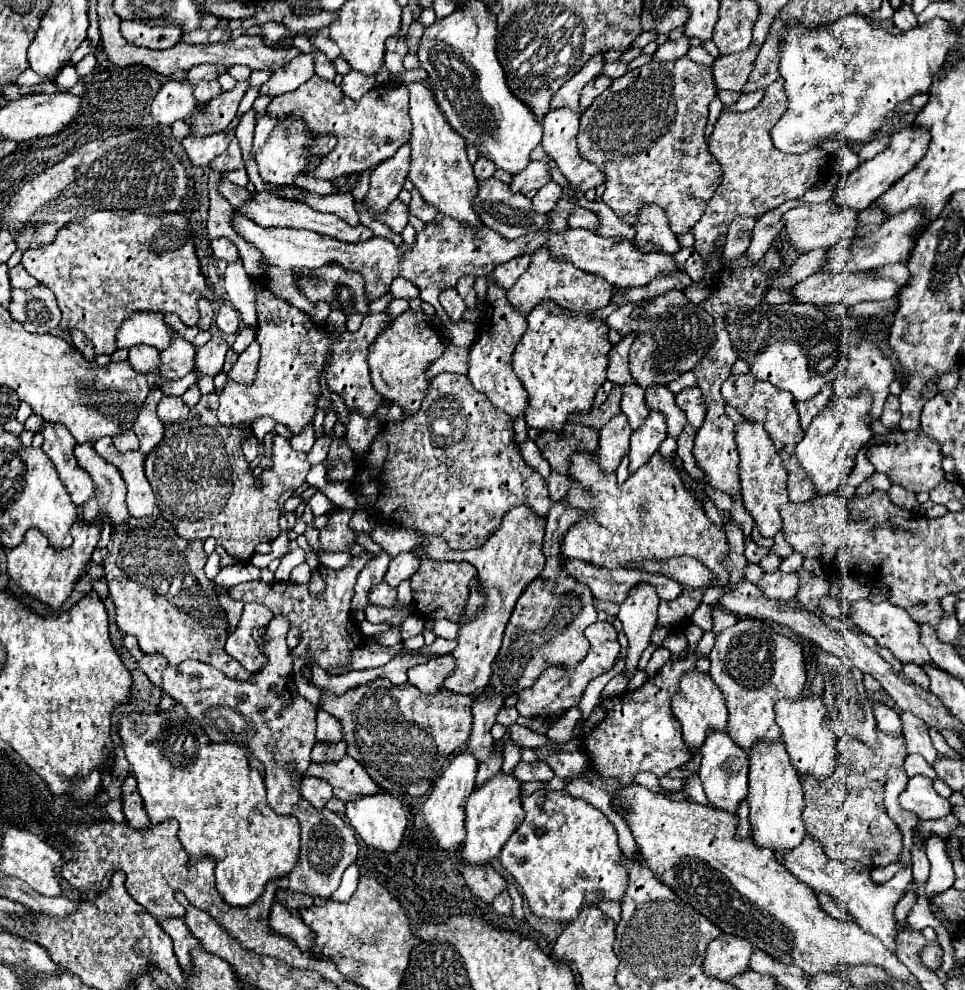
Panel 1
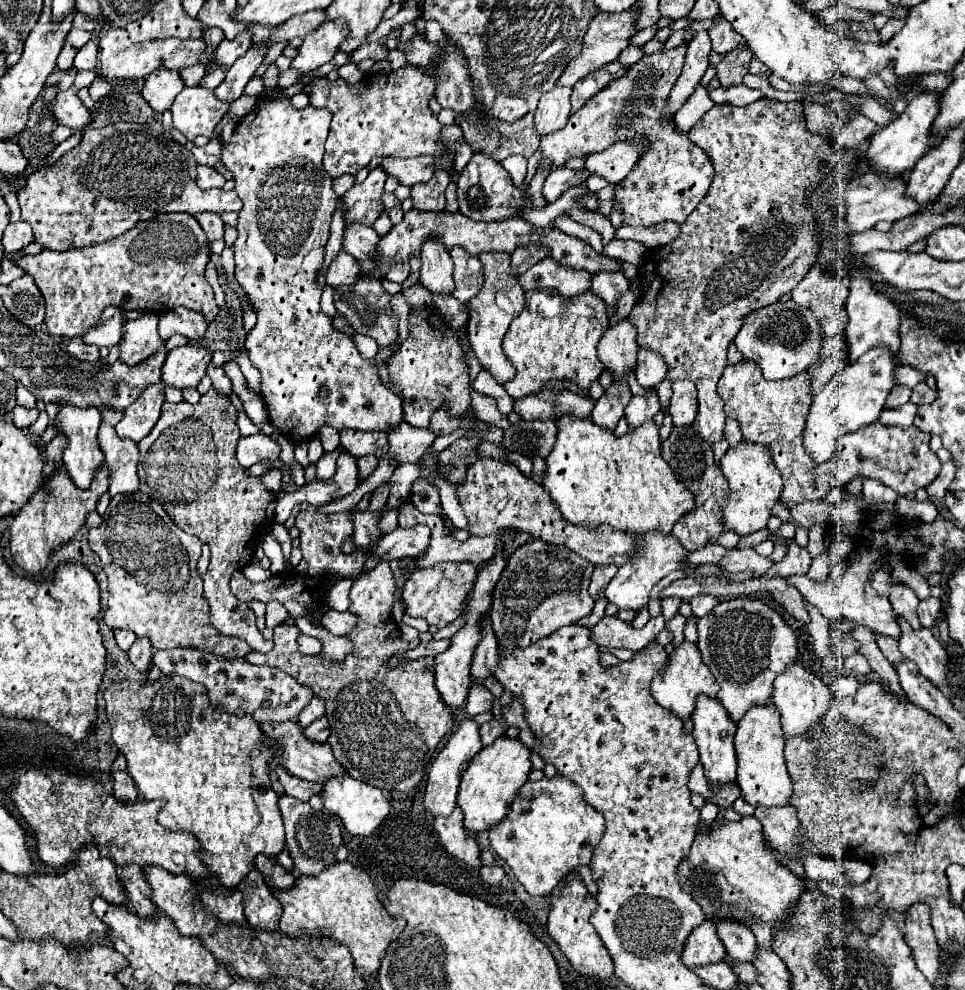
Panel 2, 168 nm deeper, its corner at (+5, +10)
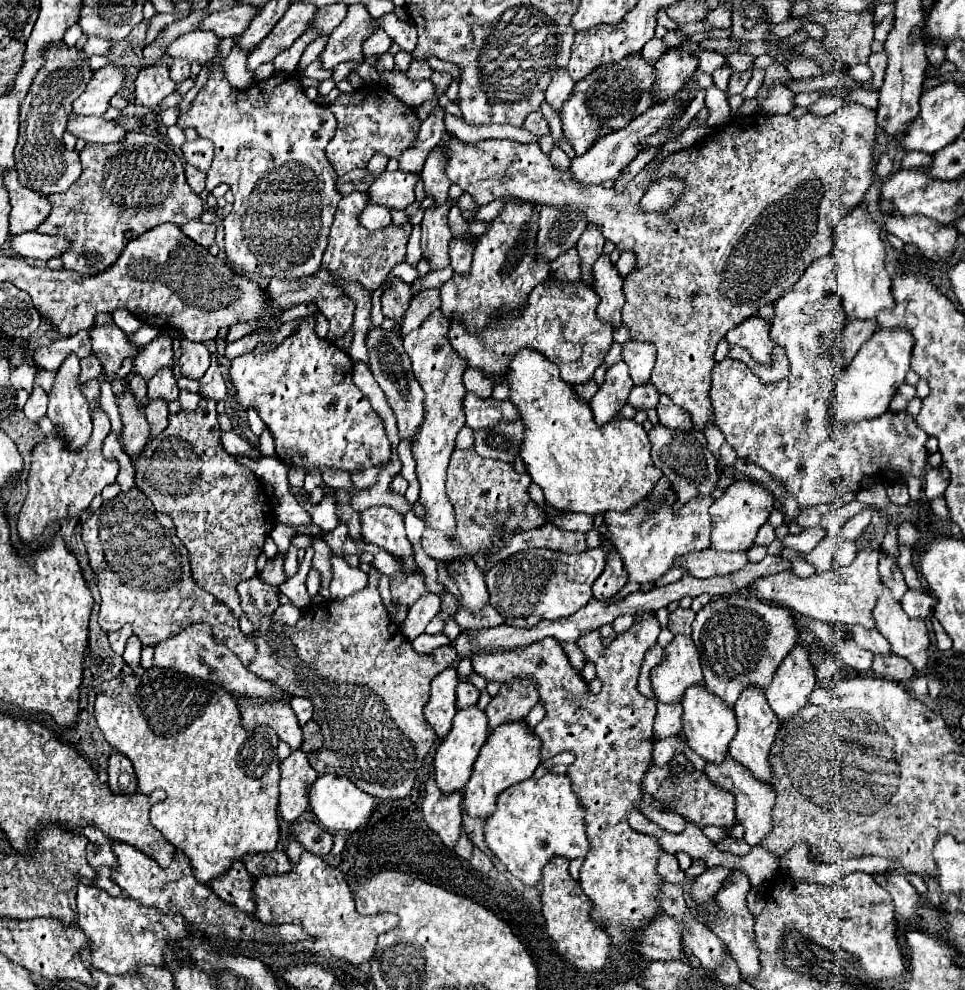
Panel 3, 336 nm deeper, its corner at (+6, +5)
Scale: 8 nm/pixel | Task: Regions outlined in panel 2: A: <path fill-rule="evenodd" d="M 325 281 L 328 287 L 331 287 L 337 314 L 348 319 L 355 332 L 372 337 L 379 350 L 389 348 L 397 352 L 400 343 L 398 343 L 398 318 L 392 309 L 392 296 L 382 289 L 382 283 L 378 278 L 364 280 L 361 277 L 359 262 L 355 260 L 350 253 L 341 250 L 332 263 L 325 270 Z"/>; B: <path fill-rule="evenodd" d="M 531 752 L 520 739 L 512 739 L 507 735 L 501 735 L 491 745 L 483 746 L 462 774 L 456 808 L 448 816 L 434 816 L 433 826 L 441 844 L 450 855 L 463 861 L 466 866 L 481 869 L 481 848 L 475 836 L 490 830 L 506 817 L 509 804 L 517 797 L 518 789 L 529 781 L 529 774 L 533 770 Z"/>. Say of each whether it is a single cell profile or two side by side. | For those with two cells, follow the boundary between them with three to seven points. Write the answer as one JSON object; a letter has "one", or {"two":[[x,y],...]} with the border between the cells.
{"A":{"two":[[360,277],[351,285],[340,285],[332,289]]},"B":{"two":[[456,806],[462,812],[465,828],[474,836]]}}

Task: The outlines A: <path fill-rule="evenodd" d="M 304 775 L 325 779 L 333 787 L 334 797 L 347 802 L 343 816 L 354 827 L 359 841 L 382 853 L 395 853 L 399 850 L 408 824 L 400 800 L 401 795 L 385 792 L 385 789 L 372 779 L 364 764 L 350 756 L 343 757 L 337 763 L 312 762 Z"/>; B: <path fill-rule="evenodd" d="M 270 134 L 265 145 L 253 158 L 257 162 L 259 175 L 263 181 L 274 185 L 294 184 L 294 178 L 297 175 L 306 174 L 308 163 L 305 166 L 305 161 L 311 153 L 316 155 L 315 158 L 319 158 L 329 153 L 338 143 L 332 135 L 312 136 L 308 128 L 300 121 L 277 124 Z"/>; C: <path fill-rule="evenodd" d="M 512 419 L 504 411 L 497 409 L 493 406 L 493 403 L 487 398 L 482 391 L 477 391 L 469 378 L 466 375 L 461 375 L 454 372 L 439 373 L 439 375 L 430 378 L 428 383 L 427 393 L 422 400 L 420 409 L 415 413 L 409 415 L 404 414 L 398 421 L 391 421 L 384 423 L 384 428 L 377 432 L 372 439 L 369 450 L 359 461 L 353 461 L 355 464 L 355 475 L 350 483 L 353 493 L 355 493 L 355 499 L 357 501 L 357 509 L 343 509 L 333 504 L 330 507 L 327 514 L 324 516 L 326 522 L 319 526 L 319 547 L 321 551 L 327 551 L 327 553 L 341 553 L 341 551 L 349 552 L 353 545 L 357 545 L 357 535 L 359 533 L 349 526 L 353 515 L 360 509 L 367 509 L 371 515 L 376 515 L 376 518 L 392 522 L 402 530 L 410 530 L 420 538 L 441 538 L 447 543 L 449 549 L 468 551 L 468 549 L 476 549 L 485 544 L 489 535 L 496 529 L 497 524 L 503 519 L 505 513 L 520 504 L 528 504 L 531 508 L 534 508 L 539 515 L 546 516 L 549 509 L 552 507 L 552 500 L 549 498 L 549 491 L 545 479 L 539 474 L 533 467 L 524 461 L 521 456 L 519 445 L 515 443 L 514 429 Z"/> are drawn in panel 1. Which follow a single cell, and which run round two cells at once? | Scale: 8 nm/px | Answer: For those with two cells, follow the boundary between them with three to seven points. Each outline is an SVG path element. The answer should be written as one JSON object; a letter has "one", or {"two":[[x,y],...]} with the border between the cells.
{"A":{"two":[[384,792],[380,791],[367,796],[363,795],[347,802]]},"B":"one","C":"one"}

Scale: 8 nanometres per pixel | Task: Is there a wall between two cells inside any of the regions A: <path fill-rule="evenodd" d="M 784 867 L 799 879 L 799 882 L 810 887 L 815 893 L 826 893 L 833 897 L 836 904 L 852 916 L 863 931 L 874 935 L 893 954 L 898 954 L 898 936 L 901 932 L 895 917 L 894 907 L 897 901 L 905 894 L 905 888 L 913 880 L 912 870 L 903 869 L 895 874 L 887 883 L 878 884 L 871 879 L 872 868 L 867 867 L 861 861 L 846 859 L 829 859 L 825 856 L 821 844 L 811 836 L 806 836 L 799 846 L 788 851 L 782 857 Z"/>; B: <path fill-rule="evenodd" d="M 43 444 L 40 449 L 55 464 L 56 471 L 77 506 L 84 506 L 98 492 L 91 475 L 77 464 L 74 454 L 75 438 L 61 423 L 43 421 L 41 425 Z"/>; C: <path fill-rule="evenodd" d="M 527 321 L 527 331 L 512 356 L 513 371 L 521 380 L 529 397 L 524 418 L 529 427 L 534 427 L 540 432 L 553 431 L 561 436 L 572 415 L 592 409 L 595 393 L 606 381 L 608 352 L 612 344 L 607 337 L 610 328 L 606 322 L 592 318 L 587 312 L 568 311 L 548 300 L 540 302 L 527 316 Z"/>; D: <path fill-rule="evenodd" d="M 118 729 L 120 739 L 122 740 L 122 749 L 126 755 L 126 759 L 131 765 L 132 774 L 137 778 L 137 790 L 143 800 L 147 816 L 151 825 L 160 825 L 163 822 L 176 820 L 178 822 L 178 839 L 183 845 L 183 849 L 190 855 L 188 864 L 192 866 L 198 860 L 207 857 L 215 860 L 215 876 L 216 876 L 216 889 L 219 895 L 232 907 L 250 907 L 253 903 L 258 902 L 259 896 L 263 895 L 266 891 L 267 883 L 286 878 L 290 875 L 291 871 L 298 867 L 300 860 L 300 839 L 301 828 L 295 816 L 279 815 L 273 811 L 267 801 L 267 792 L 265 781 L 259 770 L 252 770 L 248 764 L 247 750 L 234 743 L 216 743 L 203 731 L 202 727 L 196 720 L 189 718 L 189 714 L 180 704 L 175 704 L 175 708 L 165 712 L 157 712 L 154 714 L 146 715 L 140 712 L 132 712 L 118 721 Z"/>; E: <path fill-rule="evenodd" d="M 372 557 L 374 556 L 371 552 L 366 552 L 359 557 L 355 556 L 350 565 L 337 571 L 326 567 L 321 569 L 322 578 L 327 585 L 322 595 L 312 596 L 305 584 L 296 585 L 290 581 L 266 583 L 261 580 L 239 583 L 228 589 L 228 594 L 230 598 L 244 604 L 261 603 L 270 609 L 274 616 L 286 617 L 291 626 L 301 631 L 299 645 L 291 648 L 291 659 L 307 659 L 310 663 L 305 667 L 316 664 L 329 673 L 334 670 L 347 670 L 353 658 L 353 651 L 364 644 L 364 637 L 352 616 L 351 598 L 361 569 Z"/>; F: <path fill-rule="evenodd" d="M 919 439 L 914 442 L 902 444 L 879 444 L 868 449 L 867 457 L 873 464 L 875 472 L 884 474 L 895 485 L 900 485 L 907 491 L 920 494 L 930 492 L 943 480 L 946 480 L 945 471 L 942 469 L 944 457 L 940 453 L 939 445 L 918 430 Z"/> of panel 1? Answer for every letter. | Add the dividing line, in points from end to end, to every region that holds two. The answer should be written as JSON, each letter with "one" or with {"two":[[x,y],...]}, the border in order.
{"A":"one","B":"one","C":"one","D":"one","E":"one","F":"one"}

